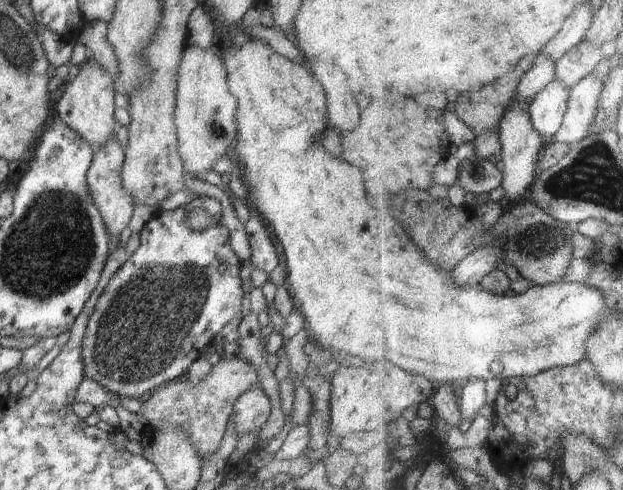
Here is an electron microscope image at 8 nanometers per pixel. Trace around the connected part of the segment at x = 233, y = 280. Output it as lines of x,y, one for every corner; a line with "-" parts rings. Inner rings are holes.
199,196
187,204
183,204
174,210
159,210
151,217
151,219
143,226
140,231
140,245
138,250
132,253
132,256
125,261
125,263
111,276
105,291
99,296
94,307
94,312
89,316
87,327
82,339
82,362
86,377
96,381
102,385
107,391
112,394
117,394
121,399
136,398
149,393
151,389
155,390
167,382
173,382
174,379
182,379
185,376
188,367
199,357
204,356
207,348
212,345
215,337
221,336
223,345
233,342
239,345
240,335
238,332
238,325
242,320
244,310
241,308
241,300
243,291
241,290
241,279
239,271
241,269
242,261
239,256
233,252
229,240
229,230
220,224
221,219
221,202
217,198
210,198
208,196
-
195,208
203,208
216,221
213,226
200,232
194,232
189,229
186,224
186,217
188,213

